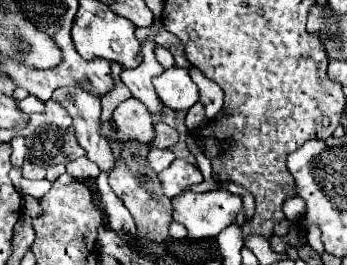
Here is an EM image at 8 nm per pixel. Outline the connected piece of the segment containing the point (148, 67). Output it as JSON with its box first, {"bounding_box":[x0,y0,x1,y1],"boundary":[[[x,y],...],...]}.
{"bounding_box":[121,39,165,115],"boundary":[[[145,39],[141,43],[141,47],[143,47],[143,63],[135,69],[121,71],[121,81],[129,87],[129,91],[135,99],[145,103],[145,107],[149,109],[151,115],[159,115],[163,109],[163,103],[159,101],[151,81],[153,81],[153,77],[161,75],[165,69],[157,63],[157,59],[153,55],[153,47],[155,47],[153,39]]]}

